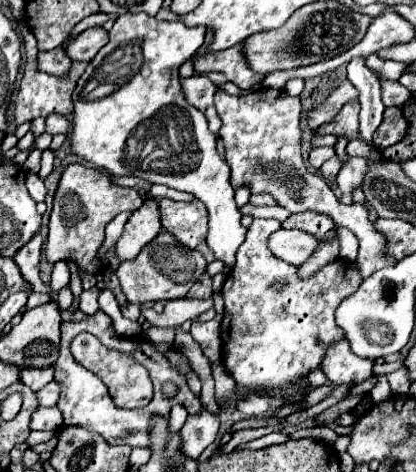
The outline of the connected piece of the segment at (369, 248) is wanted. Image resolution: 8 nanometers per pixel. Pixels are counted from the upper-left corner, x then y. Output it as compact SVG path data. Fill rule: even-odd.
M261 88L241 96L231 96L225 90L217 90L215 108L223 122L219 136L225 144L225 160L231 166L231 186L237 190L241 186L251 192L271 194L279 206L295 208L295 212L315 210L333 218L335 224L349 228L359 240L357 268L361 278L371 276L379 268L397 264L395 256L387 252L387 240L375 230L373 222L367 216L367 208L361 204L345 206L335 196L329 184L311 172L301 156L301 98L287 96L285 90Z

